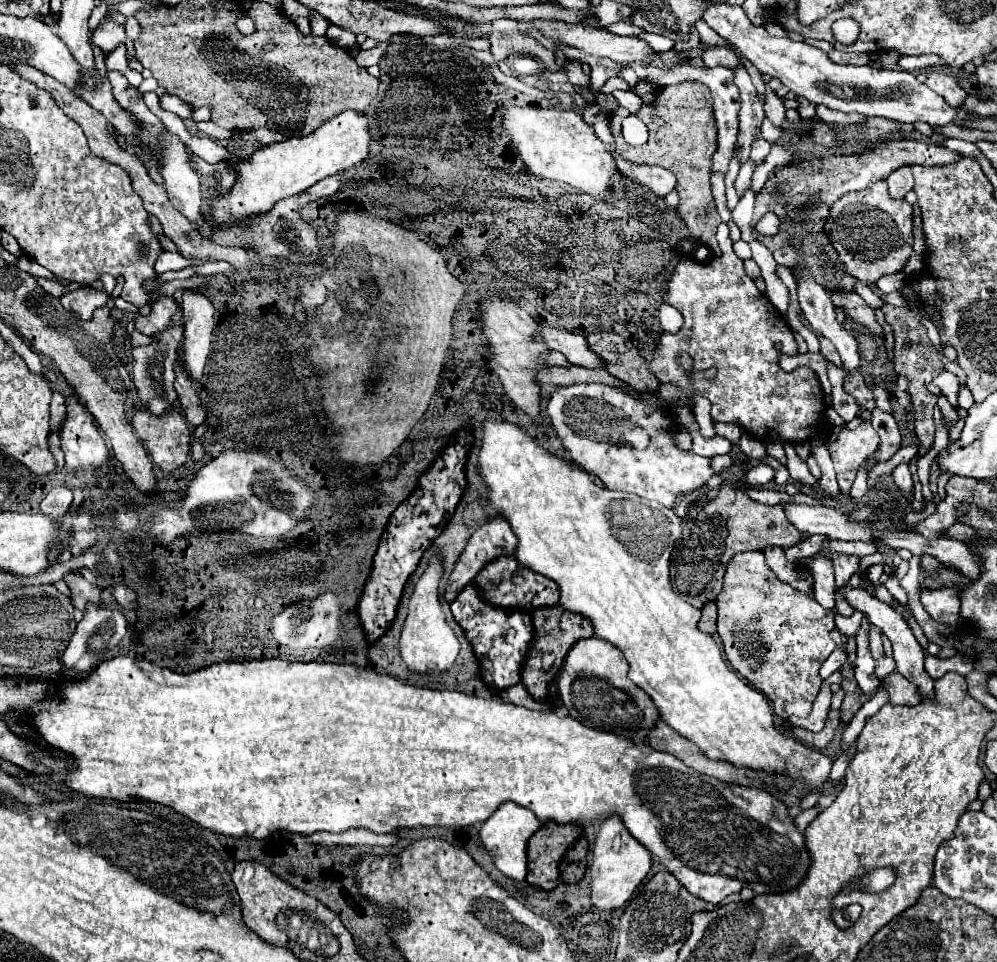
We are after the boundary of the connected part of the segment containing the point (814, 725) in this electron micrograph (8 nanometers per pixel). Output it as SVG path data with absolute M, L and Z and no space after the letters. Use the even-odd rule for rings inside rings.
M839 670L830 675L823 681L821 691L815 699L815 705L809 713L809 717L789 717L789 723L791 727L805 727L809 731L821 731L825 727L825 721L827 721L827 711L829 711L829 705L831 705L831 685L835 683L841 683L842 674Z

